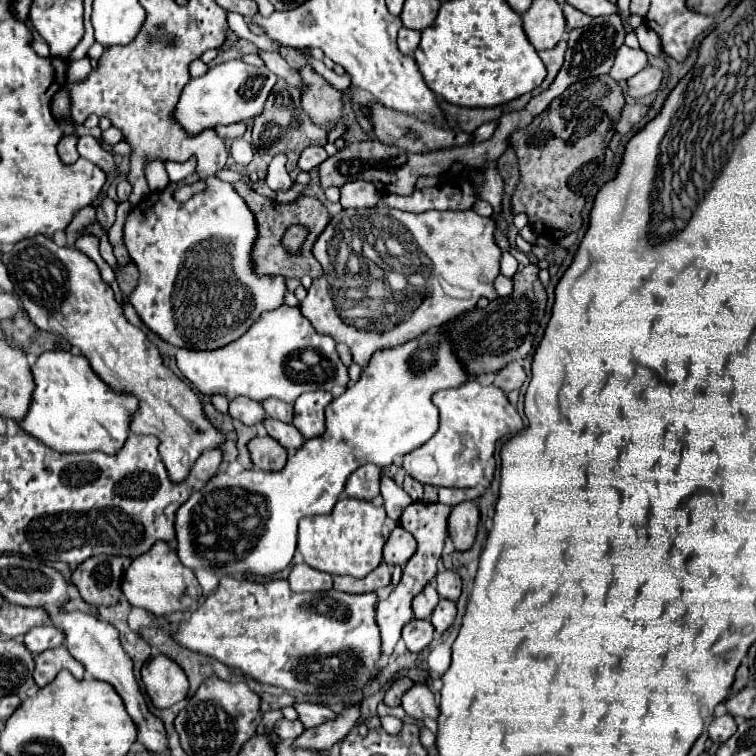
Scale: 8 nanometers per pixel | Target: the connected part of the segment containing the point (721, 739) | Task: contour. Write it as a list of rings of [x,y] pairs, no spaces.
[[[729,713],[723,715],[723,717],[715,717],[707,727],[709,739],[713,743],[725,743],[735,731],[737,731],[737,719]]]

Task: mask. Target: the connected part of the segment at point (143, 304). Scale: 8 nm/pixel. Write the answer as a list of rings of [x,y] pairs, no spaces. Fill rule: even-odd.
[[[197,173],[185,177],[177,185],[169,183],[163,191],[157,191],[157,195],[149,193],[139,205],[135,205],[123,225],[123,243],[131,261],[139,269],[139,283],[129,295],[129,303],[141,315],[143,323],[157,337],[175,347],[201,351],[217,349],[239,339],[239,335],[243,335],[263,311],[281,307],[285,297],[285,279],[269,275],[263,279],[251,271],[251,243],[255,243],[257,235],[255,217],[231,183],[207,177],[207,187],[201,193],[195,193],[189,201],[177,203],[173,199],[177,187],[195,181],[199,181]]]

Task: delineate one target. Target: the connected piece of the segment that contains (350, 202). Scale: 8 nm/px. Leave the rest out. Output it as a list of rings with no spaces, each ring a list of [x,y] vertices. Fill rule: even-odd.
[[[349,181],[341,187],[341,205],[343,209],[359,209],[359,207],[375,207],[381,195],[369,181]]]

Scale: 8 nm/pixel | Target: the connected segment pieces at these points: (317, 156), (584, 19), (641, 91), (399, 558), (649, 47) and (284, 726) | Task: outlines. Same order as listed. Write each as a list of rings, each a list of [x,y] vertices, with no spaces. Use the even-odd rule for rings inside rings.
[[[311,145],[311,147],[307,147],[307,149],[301,153],[299,169],[301,169],[301,171],[311,171],[311,169],[319,167],[325,159],[327,159],[325,149],[323,149],[321,145]]]
[[[563,5],[563,13],[565,13],[565,19],[567,19],[567,25],[569,29],[577,29],[577,27],[585,27],[587,23],[591,23],[591,17],[577,11],[575,7],[571,5]]]
[[[645,67],[643,71],[639,71],[635,77],[631,77],[627,81],[629,95],[635,97],[635,99],[643,99],[645,95],[649,95],[649,93],[653,93],[653,91],[659,89],[661,79],[663,79],[663,71],[661,69]]]
[[[397,525],[391,531],[391,537],[383,549],[383,559],[389,563],[389,567],[405,565],[413,557],[415,549],[417,549],[415,537],[409,531],[405,531],[401,525]]]
[[[641,25],[639,27],[637,39],[639,39],[639,45],[641,45],[641,49],[645,53],[651,53],[655,57],[661,57],[663,55],[663,47],[661,47],[661,41],[659,41],[657,33],[653,29],[649,29],[647,25]]]
[[[279,719],[277,725],[273,727],[273,733],[279,739],[289,739],[295,741],[301,733],[303,733],[303,725],[299,721],[287,721],[287,719]]]

